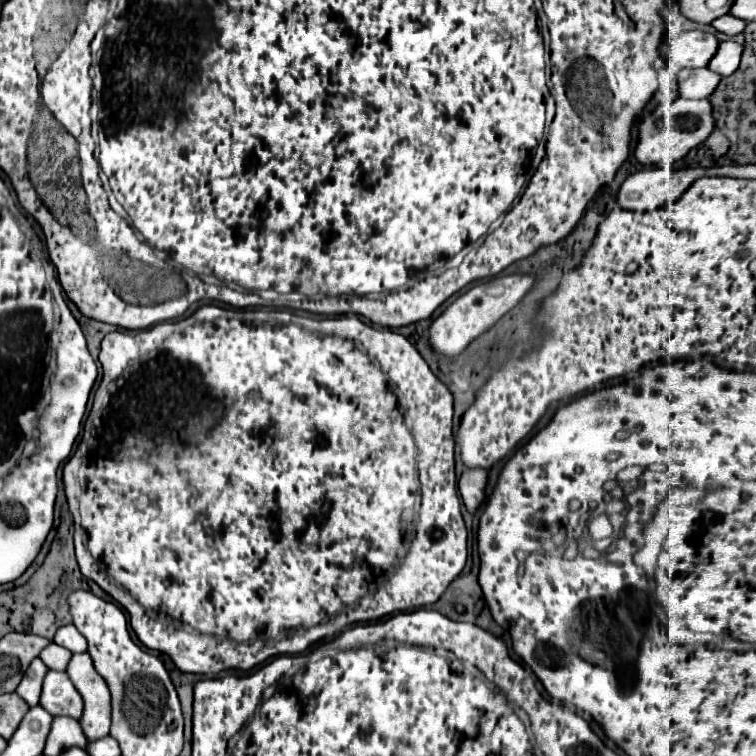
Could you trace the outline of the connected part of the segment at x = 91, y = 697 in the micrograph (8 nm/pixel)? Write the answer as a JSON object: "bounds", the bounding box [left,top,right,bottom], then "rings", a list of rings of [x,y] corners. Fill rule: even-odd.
{"bounds":[67,652,111,740],"rings":[[[87,652],[73,654],[67,666],[67,676],[83,698],[83,714],[79,724],[87,740],[99,740],[109,734],[111,724],[111,696],[103,678],[95,672]]]}

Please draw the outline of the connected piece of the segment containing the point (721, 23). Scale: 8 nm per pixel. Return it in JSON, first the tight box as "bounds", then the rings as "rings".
{"bounds":[711,14,745,36],"rings":[[[729,14],[713,20],[711,26],[713,26],[717,32],[723,32],[723,34],[727,34],[727,36],[735,36],[735,34],[739,34],[739,32],[745,30],[745,22],[739,20],[739,18],[735,18],[735,16],[729,16]]]}

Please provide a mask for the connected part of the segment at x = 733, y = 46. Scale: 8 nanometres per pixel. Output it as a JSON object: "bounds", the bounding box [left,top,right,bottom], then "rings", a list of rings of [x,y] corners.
{"bounds":[707,40,743,76],"rings":[[[731,40],[721,42],[719,48],[717,48],[717,52],[715,52],[715,56],[707,64],[707,68],[711,68],[713,72],[717,72],[719,76],[731,76],[737,70],[737,66],[739,66],[741,52],[743,52],[741,44],[731,42]]]}

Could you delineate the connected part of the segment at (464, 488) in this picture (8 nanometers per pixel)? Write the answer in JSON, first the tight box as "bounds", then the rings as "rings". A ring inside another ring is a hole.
{"bounds":[459,472,487,514],"rings":[[[463,472],[459,480],[459,492],[463,496],[463,504],[467,506],[469,514],[475,514],[485,502],[485,484],[487,472]]]}

